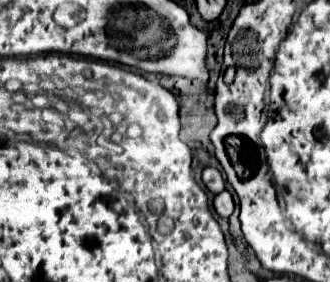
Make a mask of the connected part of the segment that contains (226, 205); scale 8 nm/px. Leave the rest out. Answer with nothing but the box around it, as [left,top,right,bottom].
[213,191,233,217]

